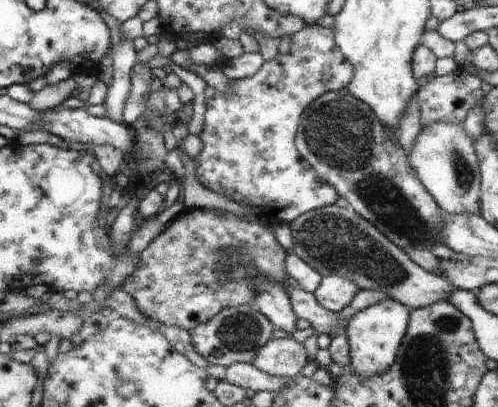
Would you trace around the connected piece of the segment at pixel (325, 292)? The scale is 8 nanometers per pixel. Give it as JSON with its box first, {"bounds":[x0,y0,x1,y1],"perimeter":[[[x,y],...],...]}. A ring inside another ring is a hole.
{"bounds":[312,273,359,313],"perimeter":[[[329,273],[329,275],[321,277],[319,285],[312,294],[323,309],[335,313],[345,309],[357,291],[359,291],[359,287],[353,285],[349,279]]]}

